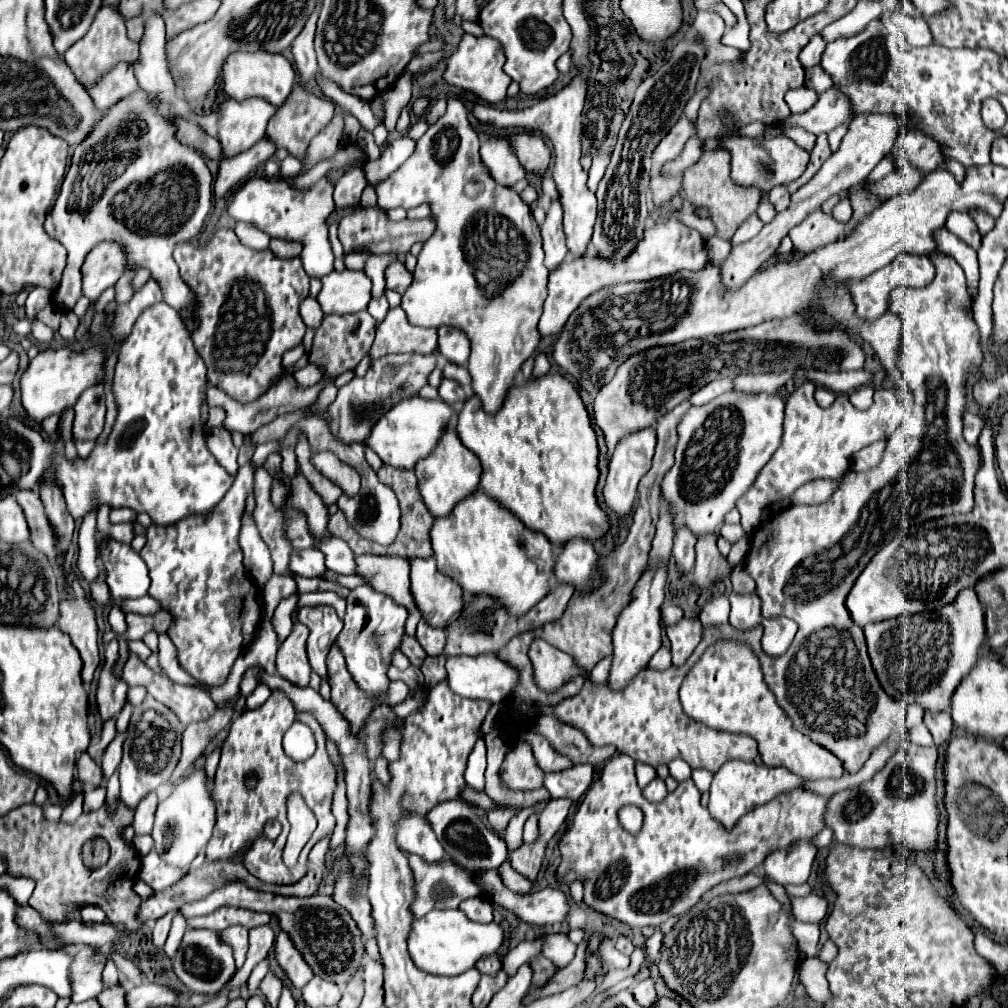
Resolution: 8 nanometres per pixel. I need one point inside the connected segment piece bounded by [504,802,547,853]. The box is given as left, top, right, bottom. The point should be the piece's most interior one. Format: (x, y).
(513, 837)

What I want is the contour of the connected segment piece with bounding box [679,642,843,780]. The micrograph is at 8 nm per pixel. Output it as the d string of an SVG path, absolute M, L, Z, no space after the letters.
M719 642L711 646L685 676L679 696L685 714L693 720L715 730L741 732L755 738L761 760L767 766L783 766L805 780L843 776L839 758L797 732L785 712L777 706L777 702L773 702L773 694L763 682L759 662L747 646L733 642Z

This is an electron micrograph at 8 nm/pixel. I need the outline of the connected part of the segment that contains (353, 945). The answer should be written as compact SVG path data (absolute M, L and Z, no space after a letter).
M229 882L221 890L215 890L213 894L209 894L205 900L185 904L179 912L185 918L191 918L191 916L211 914L221 906L239 906L239 908L275 914L279 918L281 930L285 930L289 934L295 948L303 954L305 962L323 980L333 980L335 984L345 986L345 982L351 978L351 972L355 972L355 968L361 968L361 960L363 960L361 932L359 932L355 920L351 920L351 914L347 912L347 908L339 906L327 894L293 898L293 896L257 892L257 890L247 888L243 882Z

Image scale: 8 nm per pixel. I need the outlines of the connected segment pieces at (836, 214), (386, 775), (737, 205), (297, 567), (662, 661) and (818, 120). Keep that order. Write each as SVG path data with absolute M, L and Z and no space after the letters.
M841 200L835 208L833 208L833 218L839 222L847 222L849 218L851 218L851 214L853 214L853 210L851 210L851 204L849 204L849 200Z
M379 756L373 764L373 774L377 776L377 780L381 784L387 784L391 780L391 772L389 772L389 760L385 760L383 756Z
M716 148L713 152L705 152L701 160L687 168L683 175L682 194L695 204L705 206L711 212L711 220L717 226L717 236L731 240L735 230L757 210L759 206L759 192L755 188L737 186L729 176L729 152L723 148Z
M307 548L301 550L301 554L297 550L291 552L291 562L289 562L289 570L305 576L305 578L313 578L313 576L321 576L325 572L325 560L323 554L315 548Z
M659 648L655 654L653 654L653 658L649 660L649 664L651 664L651 668L653 670L667 670L667 668L671 668L673 664L671 664L671 652L669 652L669 648Z
M833 86L827 92L823 92L817 100L817 104L807 110L805 114L791 114L785 122L777 124L781 126L801 126L813 134L821 134L821 132L831 132L831 128L841 126L843 122L853 118L853 104L849 100L849 96L843 96L843 92Z

